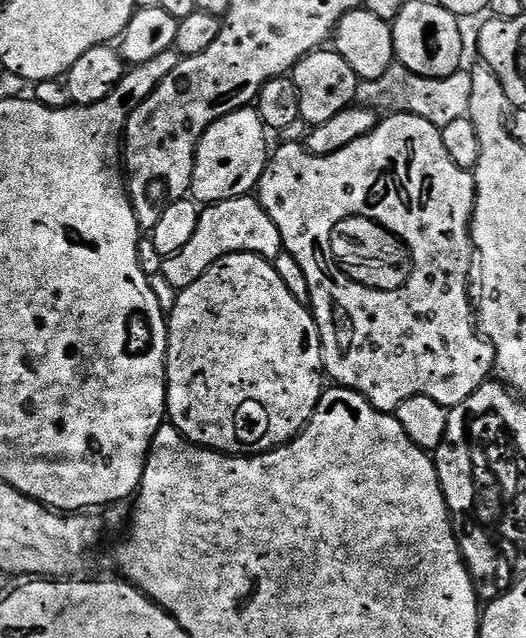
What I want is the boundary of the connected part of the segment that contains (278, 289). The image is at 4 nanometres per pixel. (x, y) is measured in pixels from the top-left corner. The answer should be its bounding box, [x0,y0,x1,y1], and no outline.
[167,252,325,456]

